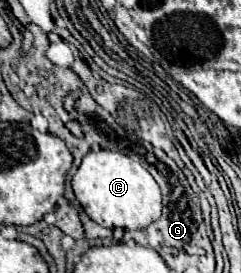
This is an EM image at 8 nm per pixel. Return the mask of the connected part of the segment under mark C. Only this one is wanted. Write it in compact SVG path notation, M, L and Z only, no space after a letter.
M91 151L71 179L83 211L101 227L143 229L161 217L161 191L147 169L115 151Z

